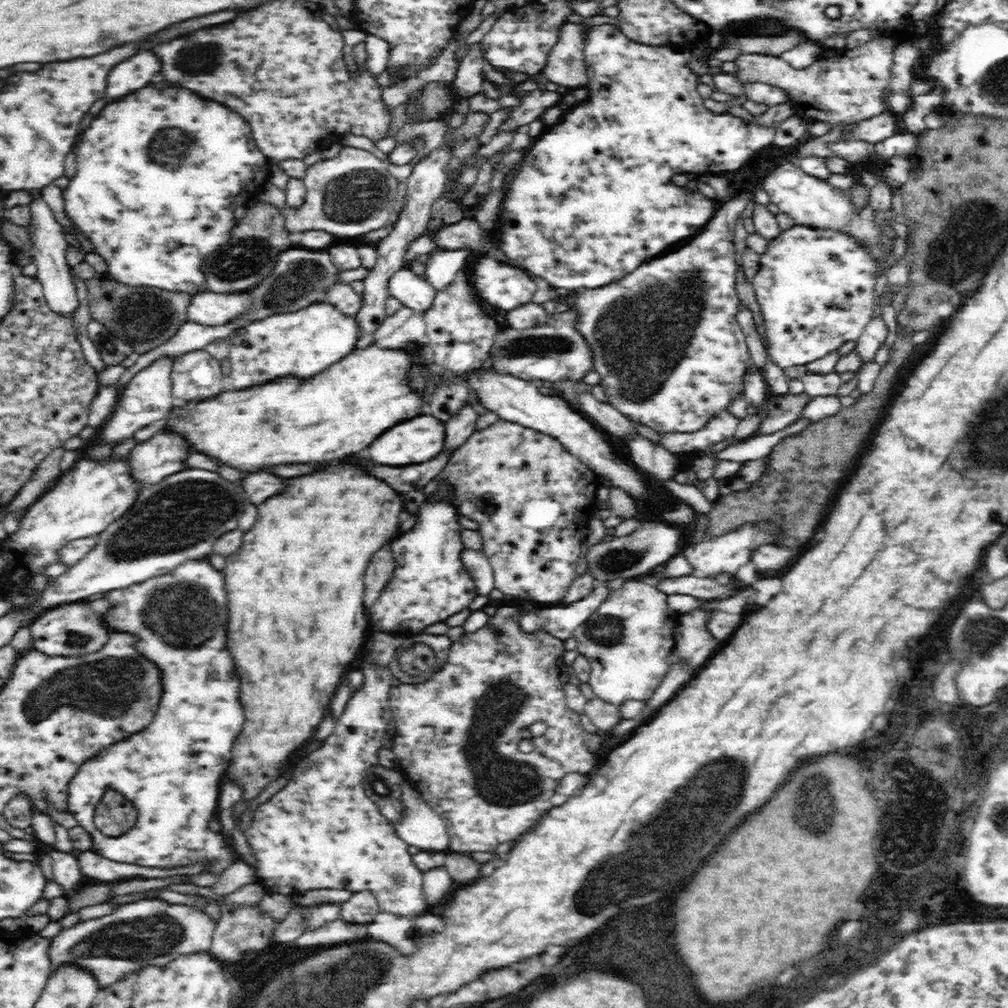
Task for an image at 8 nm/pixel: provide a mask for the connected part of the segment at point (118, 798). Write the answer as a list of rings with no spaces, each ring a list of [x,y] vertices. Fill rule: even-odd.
[[[110,787],[102,793],[99,800],[94,822],[102,834],[118,837],[136,826],[138,810],[122,792]]]

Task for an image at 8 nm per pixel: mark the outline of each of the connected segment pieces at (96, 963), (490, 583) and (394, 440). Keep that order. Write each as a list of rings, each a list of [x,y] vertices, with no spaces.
[[[140,900],[136,904],[126,904],[116,908],[112,914],[80,921],[70,928],[62,930],[49,942],[47,957],[50,959],[50,975],[56,974],[60,968],[74,967],[87,972],[97,983],[101,991],[120,982],[126,975],[141,971],[146,966],[164,968],[180,956],[197,955],[207,952],[213,945],[213,932],[217,921],[206,915],[200,907],[186,904],[168,904],[162,900]]]
[[[480,549],[465,550],[461,556],[462,566],[476,584],[476,592],[480,596],[488,596],[490,591],[495,588],[493,568],[486,555]]]
[[[414,416],[410,420],[404,420],[384,434],[380,434],[370,446],[368,446],[368,456],[376,464],[386,464],[386,466],[408,466],[408,464],[422,464],[426,460],[432,460],[440,450],[444,442],[444,424],[440,424],[432,416]]]

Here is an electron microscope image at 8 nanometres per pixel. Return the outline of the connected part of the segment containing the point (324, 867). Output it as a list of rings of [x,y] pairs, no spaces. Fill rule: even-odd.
[[[368,636],[364,648],[366,648],[366,654],[364,654],[362,666],[360,666],[360,672],[362,672],[362,676],[364,676],[362,684],[351,693],[350,701],[346,704],[344,712],[340,714],[338,724],[334,727],[334,732],[332,732],[330,736],[327,736],[322,746],[318,747],[314,752],[310,752],[306,758],[302,758],[302,760],[294,766],[294,776],[292,776],[292,780],[288,780],[288,784],[286,784],[280,792],[276,792],[266,804],[262,804],[262,806],[254,812],[254,822],[252,822],[252,826],[248,826],[248,830],[244,832],[244,835],[248,843],[251,844],[252,849],[254,849],[254,855],[256,855],[256,879],[265,888],[267,894],[282,893],[294,896],[307,890],[318,890],[318,888],[336,888],[336,890],[350,890],[350,892],[353,893],[368,891],[375,896],[381,912],[388,912],[396,916],[421,915],[429,911],[426,910],[428,906],[426,895],[424,895],[425,872],[420,870],[420,868],[416,868],[414,858],[412,858],[412,854],[408,852],[410,845],[398,836],[398,831],[396,831],[396,827],[394,827],[395,823],[389,821],[380,812],[378,805],[363,792],[366,776],[369,775],[369,771],[373,766],[380,766],[378,752],[380,752],[380,748],[385,747],[384,741],[390,738],[388,724],[392,722],[392,711],[389,699],[391,688],[393,687],[392,680],[394,680],[393,672],[389,666],[379,665],[377,661],[374,660],[372,656],[374,638],[372,638],[372,636]]]

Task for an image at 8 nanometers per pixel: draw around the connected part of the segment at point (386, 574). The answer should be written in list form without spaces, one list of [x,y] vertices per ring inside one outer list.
[[[390,546],[380,548],[372,556],[372,560],[368,564],[368,570],[366,570],[366,576],[364,576],[364,582],[366,582],[364,602],[366,602],[366,606],[372,606],[378,600],[378,596],[382,594],[382,590],[392,580],[394,570],[396,570],[396,562],[394,562],[392,548]]]

